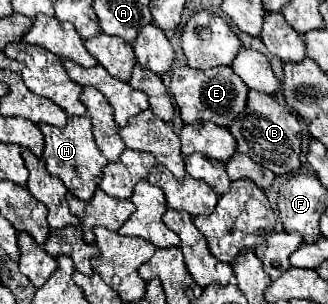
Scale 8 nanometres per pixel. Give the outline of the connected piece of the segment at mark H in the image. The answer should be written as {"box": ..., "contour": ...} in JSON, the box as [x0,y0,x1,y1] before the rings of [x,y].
{"box":[38,116,108,202],"contour":[[[68,116],[68,124],[64,128],[40,124],[38,126],[44,134],[44,154],[42,160],[52,176],[58,176],[68,192],[72,192],[76,198],[88,202],[102,178],[102,168],[108,164],[108,160],[100,154],[100,150],[94,144],[92,136],[92,124],[88,116]]]}

